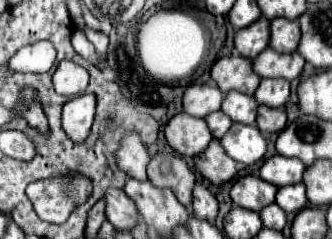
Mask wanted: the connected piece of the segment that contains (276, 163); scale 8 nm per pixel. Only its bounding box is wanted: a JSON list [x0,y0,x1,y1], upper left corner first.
[260,155,306,187]

